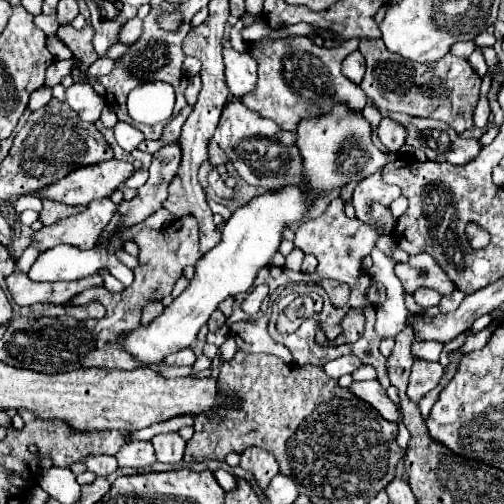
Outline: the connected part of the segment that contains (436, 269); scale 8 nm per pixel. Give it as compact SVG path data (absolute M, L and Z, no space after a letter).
M430 254L412 256L406 264L396 264L396 276L402 280L406 292L414 292L420 286L438 290L440 294L452 294L454 282L446 276L446 272L430 258Z

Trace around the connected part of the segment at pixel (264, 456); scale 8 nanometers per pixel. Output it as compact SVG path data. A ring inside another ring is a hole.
M250 446L250 448L246 448L246 450L242 452L240 466L242 466L244 470L248 470L248 472L254 474L254 478L256 478L256 482L258 482L258 486L260 486L262 490L264 490L264 488L270 484L270 480L278 474L278 462L276 462L276 458L274 458L270 452L258 448L258 446Z

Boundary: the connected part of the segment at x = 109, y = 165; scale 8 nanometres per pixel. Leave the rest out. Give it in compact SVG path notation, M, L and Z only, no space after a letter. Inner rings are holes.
M124 160L98 162L94 166L74 170L74 174L58 180L54 186L48 186L48 190L40 192L38 196L58 200L64 204L88 206L92 200L108 198L132 174L134 174L134 166L130 162Z

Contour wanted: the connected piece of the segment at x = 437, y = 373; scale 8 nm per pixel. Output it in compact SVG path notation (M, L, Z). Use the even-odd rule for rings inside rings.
M416 360L412 366L410 374L410 384L408 384L408 398L416 404L420 398L430 392L432 388L438 386L444 370L438 362L426 362L426 360Z

